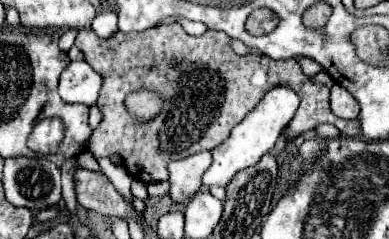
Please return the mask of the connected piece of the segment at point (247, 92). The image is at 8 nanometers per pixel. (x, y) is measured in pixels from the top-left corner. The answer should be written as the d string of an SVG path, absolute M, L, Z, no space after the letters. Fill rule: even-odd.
M178 23L172 25L160 25L152 27L142 33L114 33L110 39L100 39L92 29L82 29L76 37L76 47L84 51L84 59L100 73L104 85L100 89L98 97L98 107L104 115L100 125L94 129L88 149L96 157L110 157L112 153L118 153L124 159L126 169L138 177L144 183L154 183L154 181L168 181L168 169L166 165L174 159L184 159L188 155L212 149L220 145L232 131L232 127L238 125L264 97L264 93L272 87L290 87L298 93L300 97L300 107L283 131L286 141L294 141L298 135L316 129L320 123L334 123L342 135L346 137L356 137L360 135L360 125L354 121L340 119L332 113L330 109L330 89L326 85L314 83L312 77L302 73L302 67L298 59L286 59L286 61L276 61L270 57L264 57L260 53L248 53L248 55L236 55L230 47L230 37L222 31L206 31L204 35L192 37L188 35ZM136 89L156 89L164 95L164 109L160 117L156 117L148 125L138 125L132 117L128 117L124 109L124 97Z

